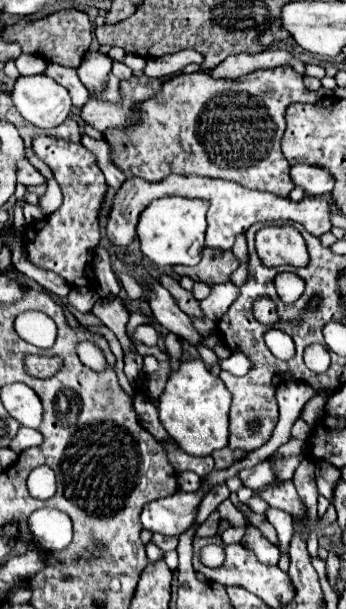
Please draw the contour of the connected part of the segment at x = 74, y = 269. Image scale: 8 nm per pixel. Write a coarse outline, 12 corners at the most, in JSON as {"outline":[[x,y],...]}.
{"outline":[[48,132],[32,150],[64,202],[26,226],[34,264],[94,288],[92,256],[108,190],[82,144]]}

